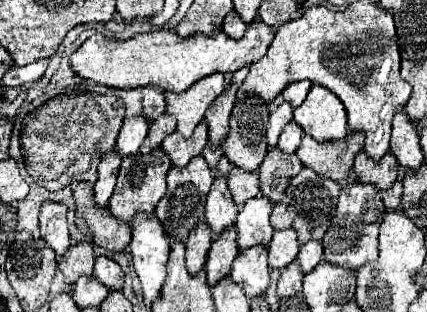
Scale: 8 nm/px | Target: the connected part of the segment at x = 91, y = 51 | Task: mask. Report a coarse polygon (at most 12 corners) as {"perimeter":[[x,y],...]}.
{"perimeter":[[165,27],[117,41],[93,35],[71,69],[117,89],[185,91],[267,53],[275,27],[239,41]]}

